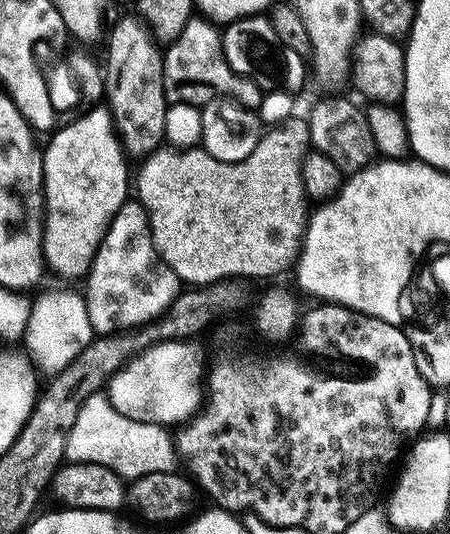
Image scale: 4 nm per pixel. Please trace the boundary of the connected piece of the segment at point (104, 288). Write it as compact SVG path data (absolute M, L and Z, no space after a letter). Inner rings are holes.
M127 199L116 211L100 247L96 251L96 259L89 273L84 278L84 296L88 307L88 319L92 319L95 334L105 335L119 331L129 331L146 325L160 317L171 303L177 299L180 292L180 282L172 267L165 264L158 256L158 248L154 245L150 230L150 217L146 208L137 199Z

